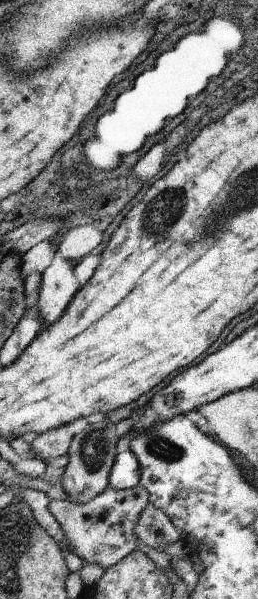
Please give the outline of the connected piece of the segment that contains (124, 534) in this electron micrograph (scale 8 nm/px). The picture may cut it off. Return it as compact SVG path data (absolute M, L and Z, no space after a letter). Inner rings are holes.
M136 485L128 490L106 487L92 500L79 505L64 500L49 500L47 509L58 522L64 539L68 542L67 550L80 558L82 566L93 563L104 570L121 557L138 550L139 539L134 534L134 526L147 503L146 490Z

